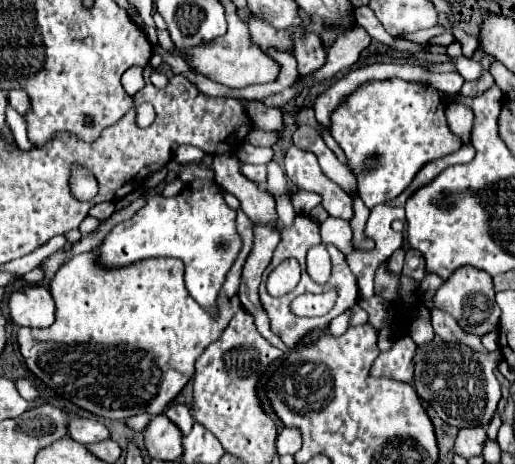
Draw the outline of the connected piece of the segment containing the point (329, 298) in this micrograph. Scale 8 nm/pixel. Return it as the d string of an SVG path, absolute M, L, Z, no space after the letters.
M335 291L321 293L321 295L305 293L295 297L290 309L297 317L319 317L325 315L333 307L333 303L335 303Z

